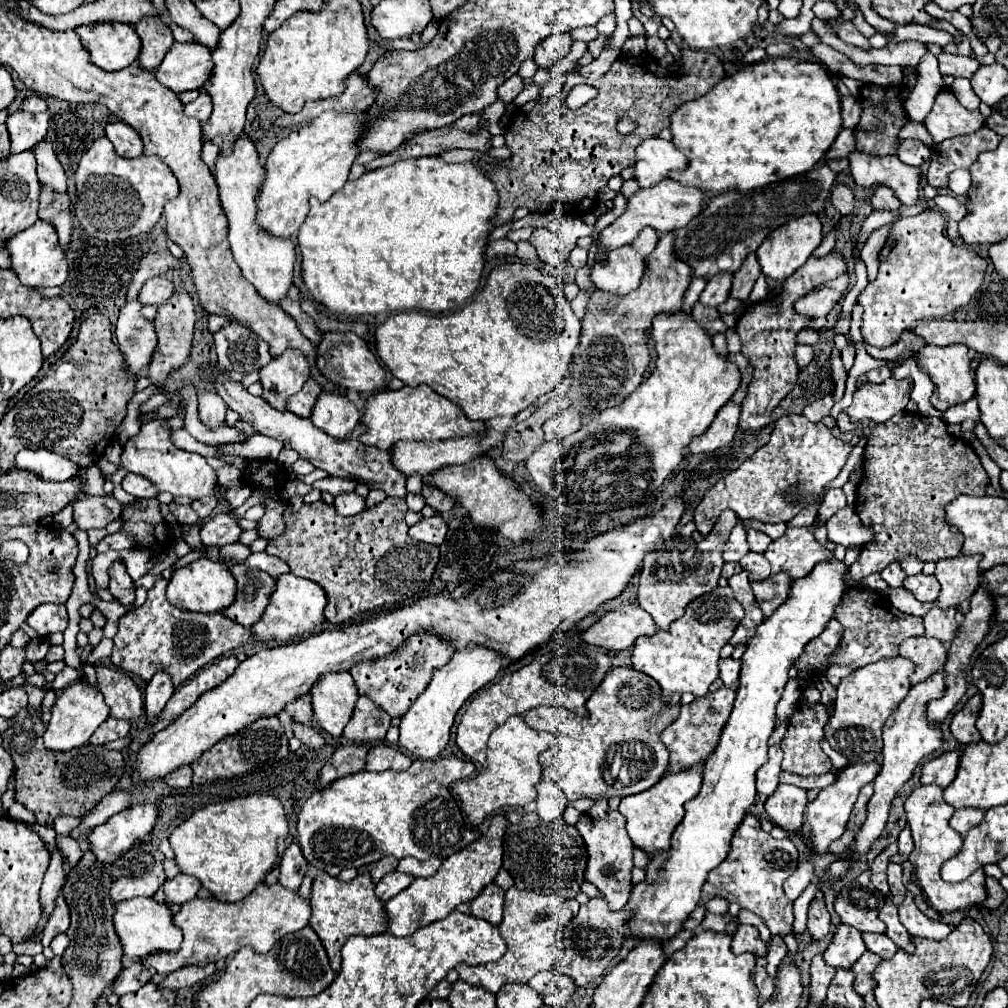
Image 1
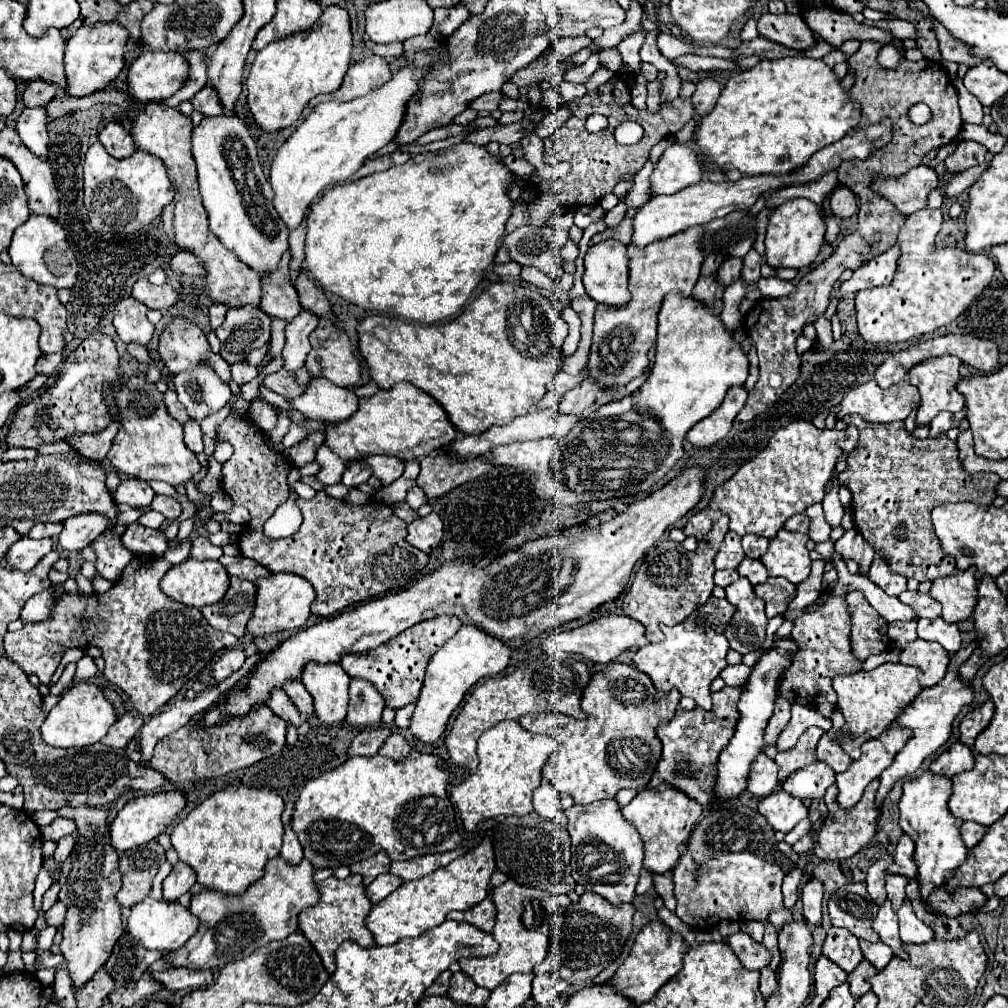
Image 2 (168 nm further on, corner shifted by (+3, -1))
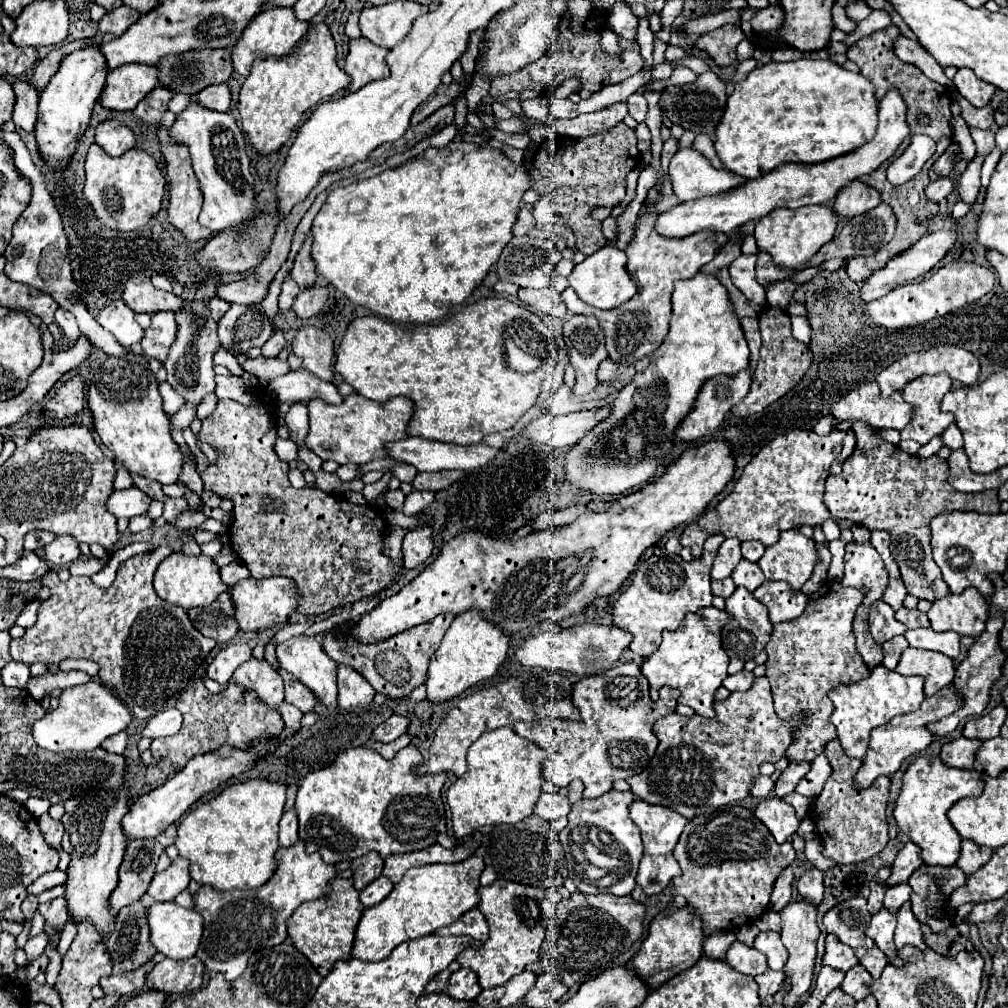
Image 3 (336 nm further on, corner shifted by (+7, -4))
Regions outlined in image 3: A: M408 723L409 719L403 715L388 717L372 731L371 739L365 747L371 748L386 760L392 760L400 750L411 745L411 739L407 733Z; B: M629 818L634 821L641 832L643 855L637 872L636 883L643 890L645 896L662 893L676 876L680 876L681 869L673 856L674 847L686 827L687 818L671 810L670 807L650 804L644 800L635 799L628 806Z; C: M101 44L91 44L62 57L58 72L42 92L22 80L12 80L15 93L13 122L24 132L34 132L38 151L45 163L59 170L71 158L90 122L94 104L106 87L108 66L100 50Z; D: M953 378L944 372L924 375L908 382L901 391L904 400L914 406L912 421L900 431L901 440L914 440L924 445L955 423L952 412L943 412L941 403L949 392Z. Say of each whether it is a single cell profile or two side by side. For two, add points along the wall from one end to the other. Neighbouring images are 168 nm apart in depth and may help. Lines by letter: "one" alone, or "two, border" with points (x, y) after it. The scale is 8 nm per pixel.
A: two, border (406, 733), (404, 732), (387, 742), (371, 739)
B: one
C: two, border (39, 92), (37, 112), (34, 131)
D: one

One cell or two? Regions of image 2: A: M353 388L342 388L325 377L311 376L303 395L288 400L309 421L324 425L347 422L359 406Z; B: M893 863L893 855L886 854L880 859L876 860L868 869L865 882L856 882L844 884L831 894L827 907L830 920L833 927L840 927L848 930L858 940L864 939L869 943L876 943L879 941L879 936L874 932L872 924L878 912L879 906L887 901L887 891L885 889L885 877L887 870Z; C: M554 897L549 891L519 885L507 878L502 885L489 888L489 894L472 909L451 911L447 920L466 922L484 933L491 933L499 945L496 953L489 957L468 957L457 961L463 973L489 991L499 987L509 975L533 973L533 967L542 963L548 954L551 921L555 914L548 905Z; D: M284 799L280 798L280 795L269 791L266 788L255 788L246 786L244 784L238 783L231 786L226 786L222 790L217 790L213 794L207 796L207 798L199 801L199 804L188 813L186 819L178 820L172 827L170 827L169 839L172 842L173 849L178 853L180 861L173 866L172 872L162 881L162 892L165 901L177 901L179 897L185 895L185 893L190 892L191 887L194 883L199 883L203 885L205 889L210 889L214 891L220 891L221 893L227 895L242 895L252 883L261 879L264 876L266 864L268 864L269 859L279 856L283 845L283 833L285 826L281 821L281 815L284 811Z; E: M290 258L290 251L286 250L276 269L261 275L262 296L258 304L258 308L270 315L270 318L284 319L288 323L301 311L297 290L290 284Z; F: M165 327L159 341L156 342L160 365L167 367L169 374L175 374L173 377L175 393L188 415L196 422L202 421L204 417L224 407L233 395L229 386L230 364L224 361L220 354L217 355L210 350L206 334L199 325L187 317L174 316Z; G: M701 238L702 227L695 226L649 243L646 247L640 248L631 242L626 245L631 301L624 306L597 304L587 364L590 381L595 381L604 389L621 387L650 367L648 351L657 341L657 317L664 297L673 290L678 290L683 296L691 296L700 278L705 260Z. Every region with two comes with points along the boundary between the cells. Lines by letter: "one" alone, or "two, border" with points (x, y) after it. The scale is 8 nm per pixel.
A: one
B: two, border (865, 882), (869, 897), (879, 905)
C: two, border (489, 894), (495, 909), (491, 932)
D: two, border (180, 861), (182, 860), (191, 868), (196, 875), (197, 881)
E: one
F: two, border (175, 374), (181, 370), (186, 370), (191, 365), (204, 362), (228, 384)
G: one

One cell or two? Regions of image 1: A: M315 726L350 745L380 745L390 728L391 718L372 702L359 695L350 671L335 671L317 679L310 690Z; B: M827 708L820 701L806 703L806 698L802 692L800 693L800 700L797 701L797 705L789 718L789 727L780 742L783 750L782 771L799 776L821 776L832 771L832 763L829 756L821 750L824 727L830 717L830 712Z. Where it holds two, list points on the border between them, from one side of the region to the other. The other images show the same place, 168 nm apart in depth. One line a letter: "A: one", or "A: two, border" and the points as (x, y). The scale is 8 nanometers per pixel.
A: two, border (359, 695), (350, 720), (343, 728), (341, 739)
B: one

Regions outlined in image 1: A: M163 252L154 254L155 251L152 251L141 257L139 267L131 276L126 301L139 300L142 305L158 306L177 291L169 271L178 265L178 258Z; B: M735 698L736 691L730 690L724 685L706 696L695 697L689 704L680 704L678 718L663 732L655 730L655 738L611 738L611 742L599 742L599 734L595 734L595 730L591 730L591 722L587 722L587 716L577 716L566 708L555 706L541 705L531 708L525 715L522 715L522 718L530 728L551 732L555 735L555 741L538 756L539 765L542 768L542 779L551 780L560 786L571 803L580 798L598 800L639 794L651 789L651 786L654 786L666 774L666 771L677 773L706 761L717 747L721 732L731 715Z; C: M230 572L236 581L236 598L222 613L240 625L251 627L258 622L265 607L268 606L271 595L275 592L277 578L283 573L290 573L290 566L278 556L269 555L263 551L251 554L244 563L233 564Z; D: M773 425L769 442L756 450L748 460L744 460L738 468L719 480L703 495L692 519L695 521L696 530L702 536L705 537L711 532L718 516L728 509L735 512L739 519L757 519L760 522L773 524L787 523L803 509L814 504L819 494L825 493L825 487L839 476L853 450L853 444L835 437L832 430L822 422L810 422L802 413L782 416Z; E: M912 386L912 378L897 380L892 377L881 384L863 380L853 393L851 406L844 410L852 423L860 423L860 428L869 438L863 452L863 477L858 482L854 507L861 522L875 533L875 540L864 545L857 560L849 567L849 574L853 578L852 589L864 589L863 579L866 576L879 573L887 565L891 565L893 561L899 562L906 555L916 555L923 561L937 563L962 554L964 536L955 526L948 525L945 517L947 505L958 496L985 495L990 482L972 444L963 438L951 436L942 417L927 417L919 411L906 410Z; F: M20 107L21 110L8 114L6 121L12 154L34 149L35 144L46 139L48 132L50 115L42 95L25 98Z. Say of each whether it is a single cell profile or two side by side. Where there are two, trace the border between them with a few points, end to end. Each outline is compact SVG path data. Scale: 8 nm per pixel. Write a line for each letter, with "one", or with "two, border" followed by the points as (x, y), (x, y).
A: two, border (168, 274), (157, 275), (147, 279), (137, 294), (138, 299)
B: two, border (661, 732), (659, 738), (668, 753), (668, 770)
C: two, border (244, 563), (268, 573), (275, 580)
D: one
E: two, border (905, 409), (881, 422), (870, 418), (864, 418), (859, 422)
F: two, border (21, 109), (33, 113), (47, 111)

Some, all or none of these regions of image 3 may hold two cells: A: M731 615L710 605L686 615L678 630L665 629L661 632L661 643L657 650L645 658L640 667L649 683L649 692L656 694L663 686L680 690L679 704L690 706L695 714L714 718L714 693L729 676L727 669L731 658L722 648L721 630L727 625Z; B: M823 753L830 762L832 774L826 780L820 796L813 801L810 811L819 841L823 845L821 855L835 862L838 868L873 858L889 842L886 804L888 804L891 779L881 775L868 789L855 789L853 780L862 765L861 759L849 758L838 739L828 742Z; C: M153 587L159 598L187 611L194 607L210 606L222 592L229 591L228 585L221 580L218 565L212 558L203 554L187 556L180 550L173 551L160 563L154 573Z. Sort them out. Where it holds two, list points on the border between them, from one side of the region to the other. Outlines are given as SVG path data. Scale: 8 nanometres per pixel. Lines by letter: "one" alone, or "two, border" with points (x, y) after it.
A: one
B: one
C: one

